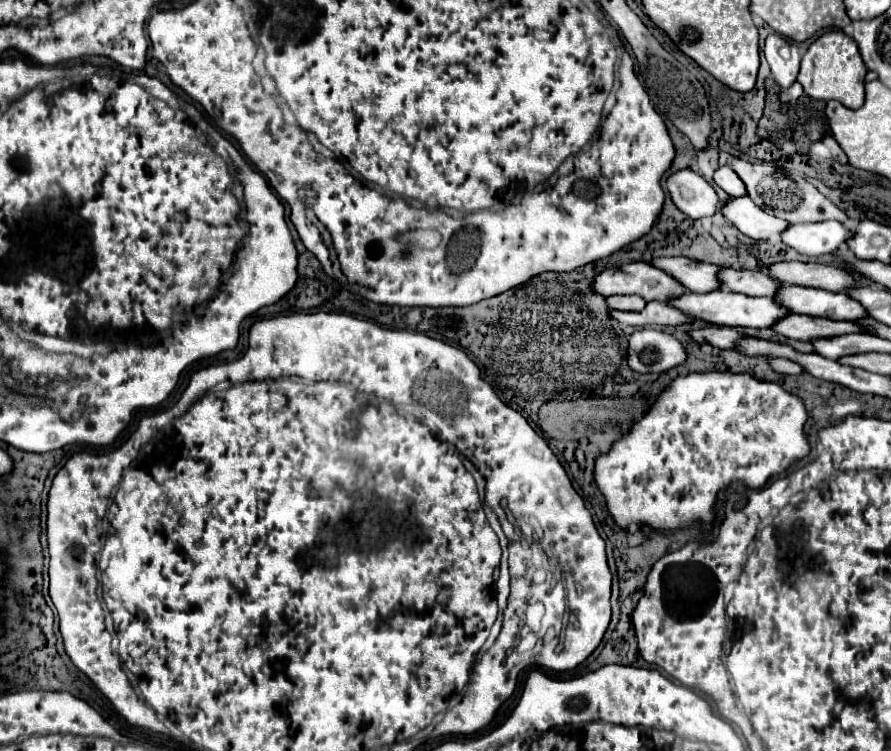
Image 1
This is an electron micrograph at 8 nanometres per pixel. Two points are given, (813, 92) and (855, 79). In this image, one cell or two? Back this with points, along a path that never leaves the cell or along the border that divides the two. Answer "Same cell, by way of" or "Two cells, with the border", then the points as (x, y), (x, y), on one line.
Same cell, by way of (835, 85)

